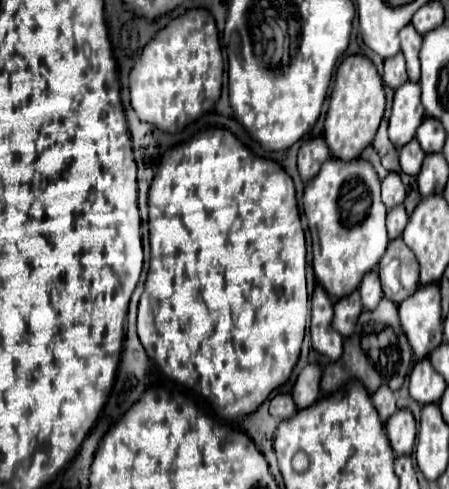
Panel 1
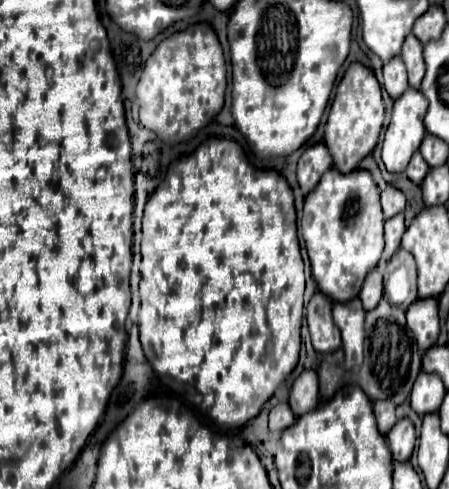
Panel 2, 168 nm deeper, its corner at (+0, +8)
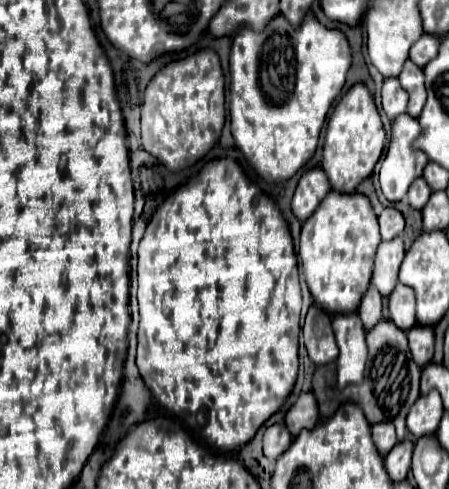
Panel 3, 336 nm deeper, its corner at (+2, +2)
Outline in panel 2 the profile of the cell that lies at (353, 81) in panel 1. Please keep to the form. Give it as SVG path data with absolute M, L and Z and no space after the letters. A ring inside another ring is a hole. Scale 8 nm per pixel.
M351 62L337 86L335 100L329 110L329 120L325 124L325 144L333 156L333 166L339 172L355 170L359 162L373 152L383 126L383 114L385 104L381 98L381 86L373 70L361 62Z

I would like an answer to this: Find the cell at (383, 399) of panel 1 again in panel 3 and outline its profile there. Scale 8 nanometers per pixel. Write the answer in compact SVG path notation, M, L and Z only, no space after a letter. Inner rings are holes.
M381 422L381 426L371 426L371 432L373 432L373 442L375 442L379 454L387 456L391 452L391 448L397 444L395 428L389 426L389 422Z

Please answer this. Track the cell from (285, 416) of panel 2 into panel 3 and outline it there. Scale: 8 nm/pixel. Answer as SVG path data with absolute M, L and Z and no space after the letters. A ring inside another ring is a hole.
M275 424L269 426L265 436L263 436L263 454L269 460L277 460L289 446L291 446L291 434L285 430L285 424Z

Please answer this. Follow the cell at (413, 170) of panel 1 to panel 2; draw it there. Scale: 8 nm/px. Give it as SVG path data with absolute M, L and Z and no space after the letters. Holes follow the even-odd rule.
M415 152L415 154L411 156L407 168L405 168L405 174L407 174L415 184L421 184L421 180L423 180L425 174L427 174L427 170L429 170L429 166L427 166L427 162L423 160L421 152Z

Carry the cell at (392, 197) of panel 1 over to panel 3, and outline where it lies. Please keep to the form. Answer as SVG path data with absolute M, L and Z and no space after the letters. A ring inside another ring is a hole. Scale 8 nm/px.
M385 208L383 214L379 216L379 228L381 228L381 238L383 240L393 240L403 232L405 220L403 214L395 208Z

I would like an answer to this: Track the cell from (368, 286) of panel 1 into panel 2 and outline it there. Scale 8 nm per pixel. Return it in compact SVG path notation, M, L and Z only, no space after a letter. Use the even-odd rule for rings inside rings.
M371 270L367 274L359 298L363 300L365 310L371 310L375 308L375 304L379 304L379 300L383 298L383 276L379 270Z

